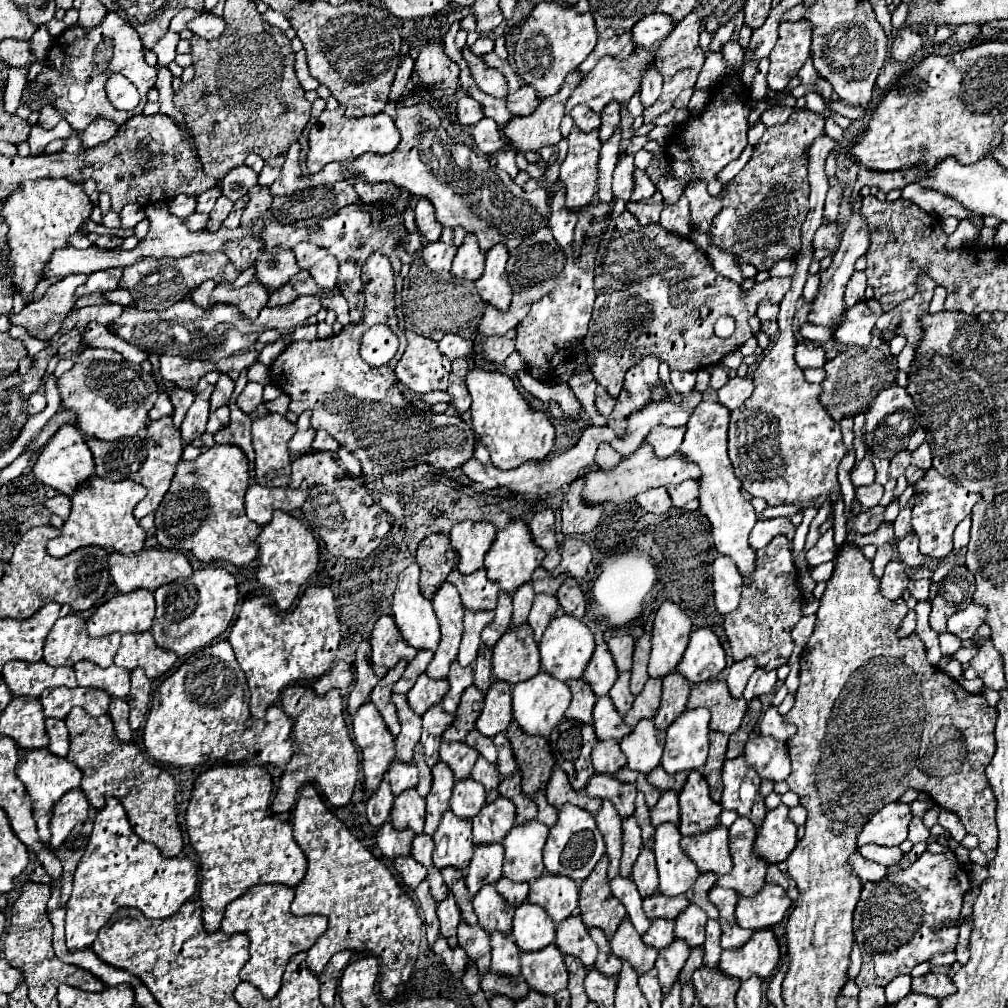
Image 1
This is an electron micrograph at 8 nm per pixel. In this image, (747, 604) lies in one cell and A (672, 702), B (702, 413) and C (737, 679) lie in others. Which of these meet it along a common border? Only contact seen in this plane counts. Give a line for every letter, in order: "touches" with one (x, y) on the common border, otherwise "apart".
A: apart
B: touches (756, 569)
C: touches (748, 656)

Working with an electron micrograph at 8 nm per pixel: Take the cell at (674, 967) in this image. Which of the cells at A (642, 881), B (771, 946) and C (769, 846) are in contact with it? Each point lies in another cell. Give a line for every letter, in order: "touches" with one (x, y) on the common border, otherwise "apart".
A: apart
B: apart
C: apart

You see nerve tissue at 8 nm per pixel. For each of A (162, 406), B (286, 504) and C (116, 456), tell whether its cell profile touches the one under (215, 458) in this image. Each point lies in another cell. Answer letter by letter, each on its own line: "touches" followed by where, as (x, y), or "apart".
A: apart
B: touches (245, 509)
C: touches (169, 485)

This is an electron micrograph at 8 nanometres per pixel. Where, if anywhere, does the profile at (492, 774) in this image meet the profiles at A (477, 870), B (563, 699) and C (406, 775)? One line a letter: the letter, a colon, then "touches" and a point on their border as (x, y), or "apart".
A: apart
B: apart
C: apart

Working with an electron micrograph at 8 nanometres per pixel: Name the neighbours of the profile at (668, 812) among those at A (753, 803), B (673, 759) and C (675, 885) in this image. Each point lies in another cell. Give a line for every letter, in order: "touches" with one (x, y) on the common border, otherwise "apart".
A: apart
B: apart
C: touches (667, 821)

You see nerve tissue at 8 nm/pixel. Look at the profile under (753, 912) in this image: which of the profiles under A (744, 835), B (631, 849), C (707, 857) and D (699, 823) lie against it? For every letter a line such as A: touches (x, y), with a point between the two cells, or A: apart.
A: touches (754, 894)
B: apart
C: apart
D: apart

